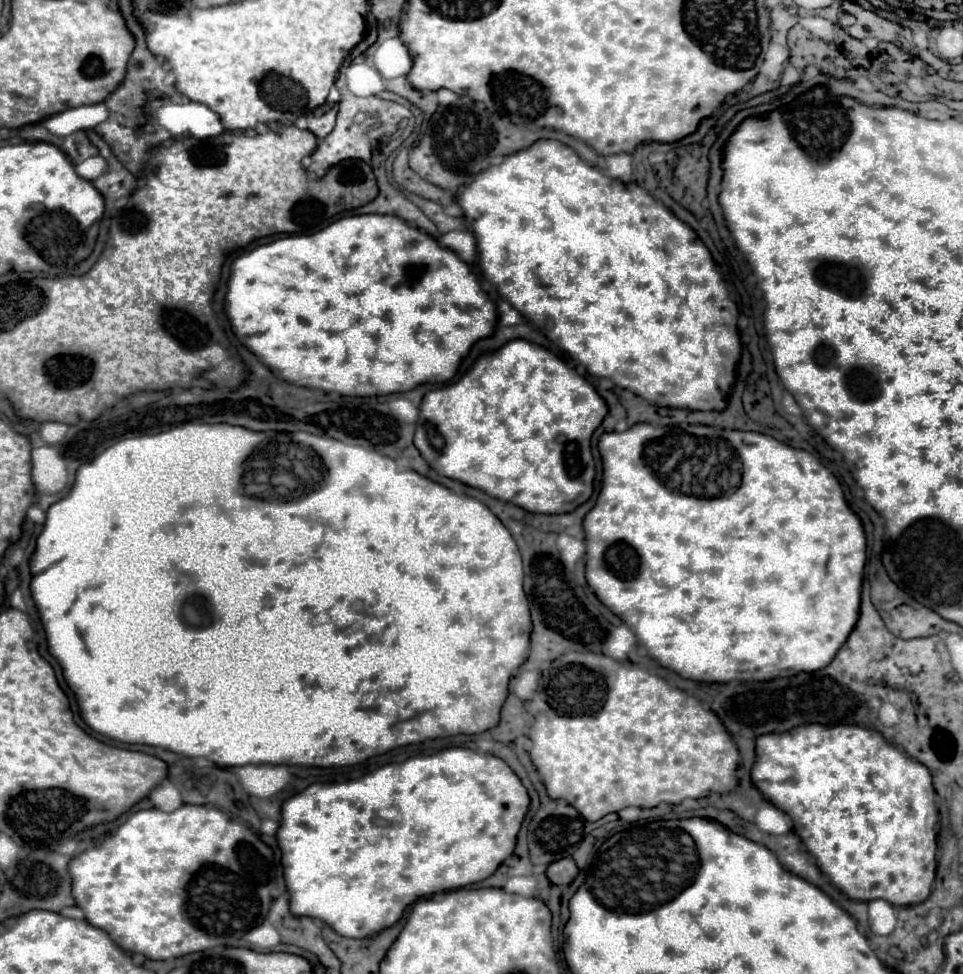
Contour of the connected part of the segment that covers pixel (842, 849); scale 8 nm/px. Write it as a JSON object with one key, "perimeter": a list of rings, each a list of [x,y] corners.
{"perimeter":[[[808,723],[804,727],[794,727],[786,733],[766,733],[756,739],[756,761],[752,765],[750,777],[752,777],[752,785],[754,787],[758,785],[758,791],[764,795],[764,799],[770,799],[770,803],[776,809],[786,811],[786,815],[792,819],[794,833],[802,839],[808,853],[816,859],[816,865],[820,867],[820,871],[824,875],[828,875],[830,881],[840,891],[844,891],[850,899],[856,899],[856,901],[886,899],[892,905],[914,905],[914,903],[924,901],[930,895],[932,883],[934,883],[934,871],[936,871],[936,857],[934,857],[936,829],[934,829],[934,825],[938,821],[938,809],[934,805],[936,791],[932,787],[932,775],[922,763],[908,757],[892,743],[888,743],[882,737],[882,733],[860,727],[860,725],[820,725],[820,723]]]}

